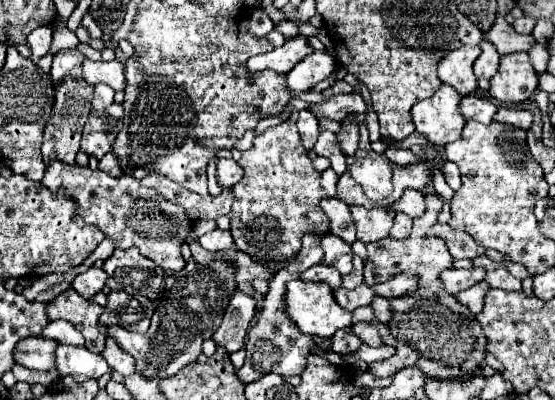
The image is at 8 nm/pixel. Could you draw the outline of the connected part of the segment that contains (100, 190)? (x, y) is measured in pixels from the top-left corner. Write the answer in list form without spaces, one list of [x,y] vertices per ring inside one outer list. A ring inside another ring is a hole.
[[[61,162],[47,166],[41,182],[53,192],[67,188],[67,192],[77,202],[77,210],[83,214],[83,220],[97,226],[105,236],[113,238],[115,248],[125,250],[137,246],[145,258],[153,260],[163,270],[183,270],[185,260],[181,258],[179,248],[183,244],[185,232],[189,232],[191,220],[177,204],[161,198],[153,188],[145,188],[129,174],[123,174],[119,180],[115,180],[101,170],[67,166]]]

